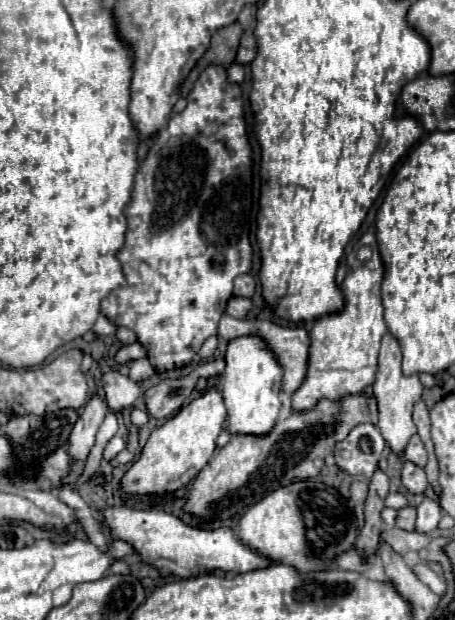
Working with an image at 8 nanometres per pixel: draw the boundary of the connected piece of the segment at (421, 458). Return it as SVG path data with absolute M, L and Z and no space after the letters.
M413 436L413 438L409 440L409 444L407 444L407 448L405 448L405 458L407 458L409 462L425 468L425 464L427 464L427 452L425 452L423 442L421 442L419 436Z

